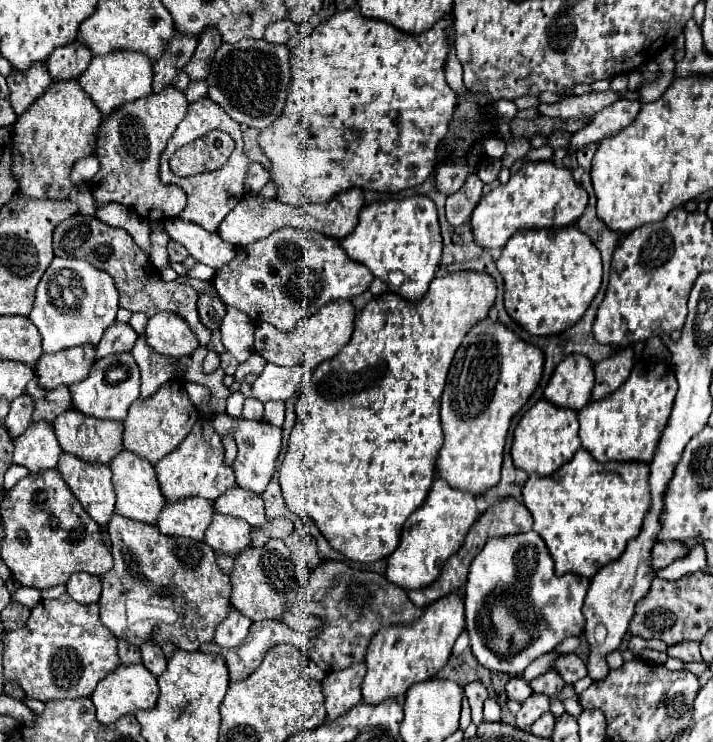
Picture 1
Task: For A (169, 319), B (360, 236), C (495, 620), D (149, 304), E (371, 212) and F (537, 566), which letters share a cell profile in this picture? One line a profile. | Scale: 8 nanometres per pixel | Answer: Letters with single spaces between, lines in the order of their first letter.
A
B E
C F
D

